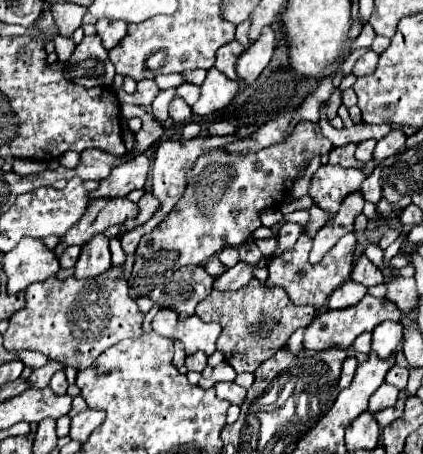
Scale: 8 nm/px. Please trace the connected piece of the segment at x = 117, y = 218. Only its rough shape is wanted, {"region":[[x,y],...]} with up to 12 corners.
{"region":[[97,198],[55,248],[83,246],[139,214],[129,198]]}

